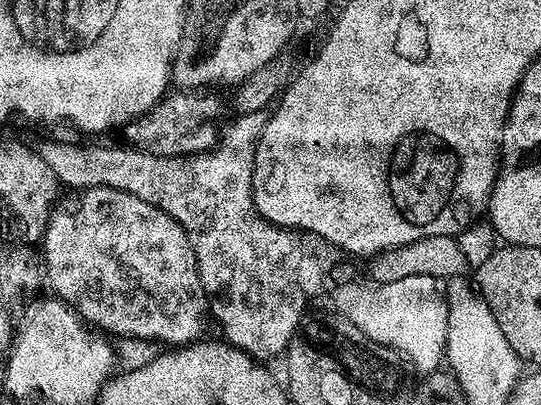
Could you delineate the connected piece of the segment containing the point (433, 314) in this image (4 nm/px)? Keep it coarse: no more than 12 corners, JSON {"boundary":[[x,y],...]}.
{"boundary":[[431,275],[337,288],[346,326],[422,375],[446,360],[449,310]]}

